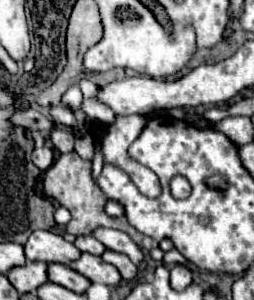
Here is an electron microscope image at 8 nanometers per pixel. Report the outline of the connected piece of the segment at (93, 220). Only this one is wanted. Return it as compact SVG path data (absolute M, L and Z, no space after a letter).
M66 153L66 155L60 155L56 159L56 163L42 175L42 191L46 197L54 199L56 203L60 203L62 207L66 207L72 213L72 219L66 225L66 231L72 235L92 235L92 231L96 227L110 227L110 229L120 229L120 231L128 233L140 249L154 247L154 241L150 237L142 235L140 231L136 231L134 227L130 227L126 217L114 219L114 217L106 215L106 211L104 211L106 197L102 195L100 187L92 179L92 161L82 159L78 153Z

